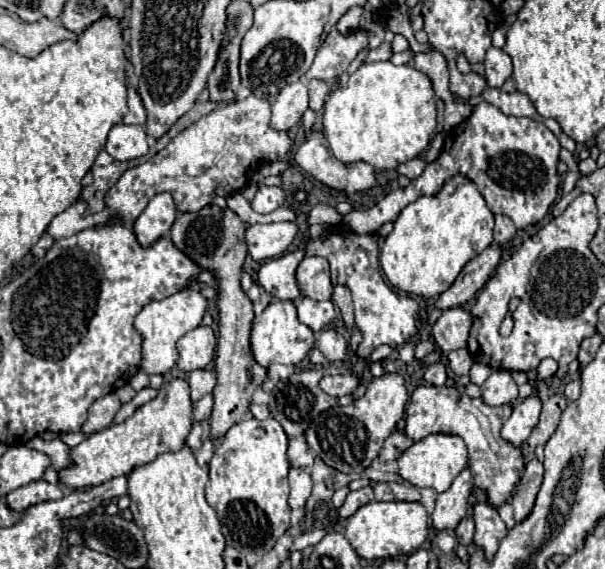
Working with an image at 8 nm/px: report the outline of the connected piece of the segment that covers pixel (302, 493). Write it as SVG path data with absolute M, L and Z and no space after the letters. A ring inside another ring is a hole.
M292 467L290 473L288 473L288 481L290 481L290 499L288 499L290 509L302 509L306 499L310 497L312 479L304 469Z

